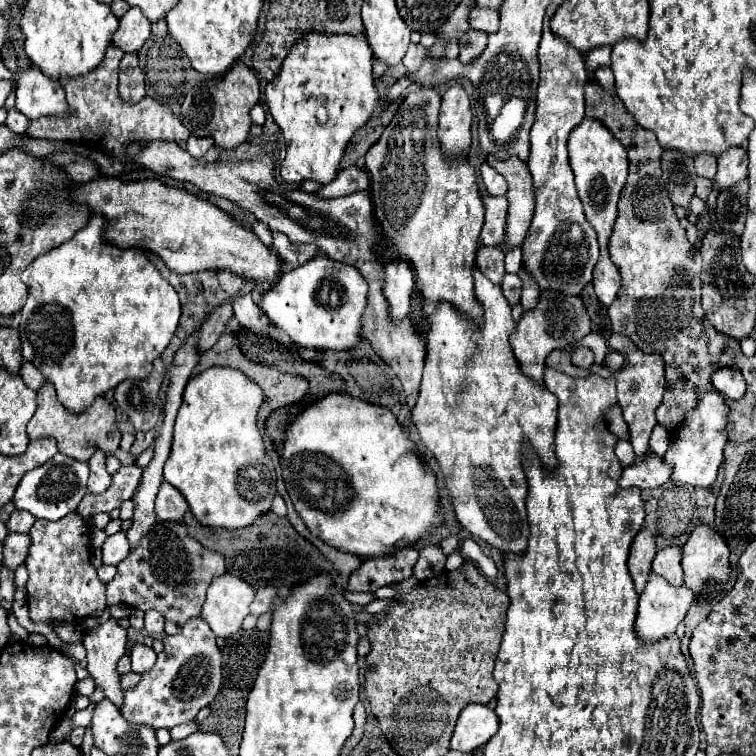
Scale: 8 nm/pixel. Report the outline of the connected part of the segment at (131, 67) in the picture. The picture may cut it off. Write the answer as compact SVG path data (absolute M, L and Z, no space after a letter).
M124 55L122 57L122 71L120 71L120 97L124 101L136 103L140 101L146 91L144 91L144 75L138 67L138 57L136 55Z

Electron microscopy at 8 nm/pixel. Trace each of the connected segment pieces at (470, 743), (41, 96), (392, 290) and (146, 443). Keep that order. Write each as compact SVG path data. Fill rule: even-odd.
M468 705L462 709L450 747L456 751L474 751L486 745L498 731L498 717L486 705Z
M34 65L16 71L14 93L16 109L28 119L38 119L44 115L66 115L64 89L56 79L48 79Z
M392 259L386 265L386 283L384 283L384 295L390 303L390 315L392 319L400 321L410 313L412 305L412 293L416 287L414 269L404 259Z
M140 431L140 433L136 433L136 441L132 445L132 453L140 455L144 449L148 449L152 445L152 441L154 441L154 431L146 431L146 433Z

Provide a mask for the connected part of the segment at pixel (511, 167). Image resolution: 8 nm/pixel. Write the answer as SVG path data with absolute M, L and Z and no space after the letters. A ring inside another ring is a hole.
M488 155L488 165L496 169L504 179L508 181L508 225L506 225L506 245L502 247L508 251L514 245L520 245L526 237L526 231L530 227L532 215L534 215L534 187L532 177L526 167L526 163L518 157L510 159L496 159L494 155Z

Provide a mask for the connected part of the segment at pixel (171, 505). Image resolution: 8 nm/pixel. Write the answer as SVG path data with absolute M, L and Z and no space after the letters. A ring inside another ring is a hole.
M162 481L156 497L156 517L160 521L180 521L186 515L186 511L188 511L188 503L184 495L170 483Z

